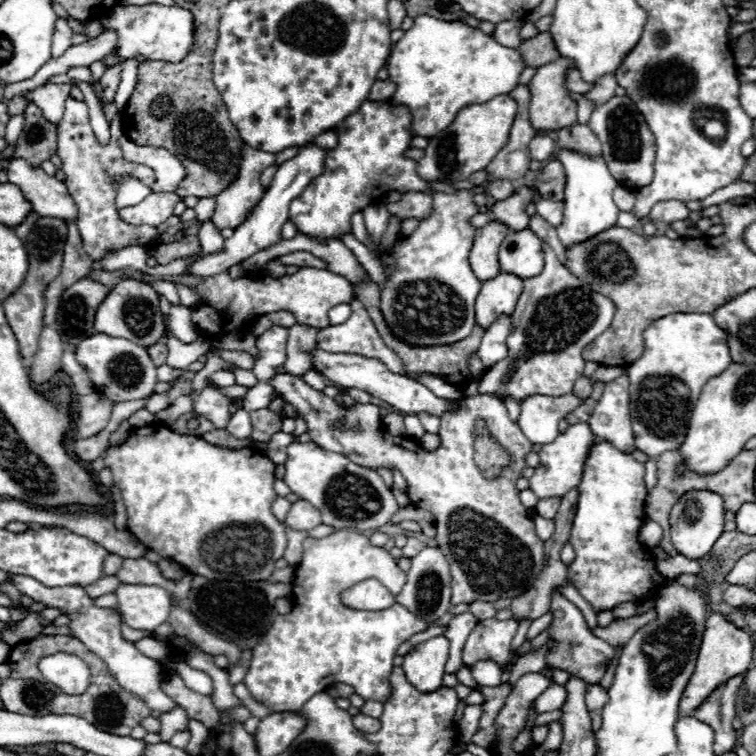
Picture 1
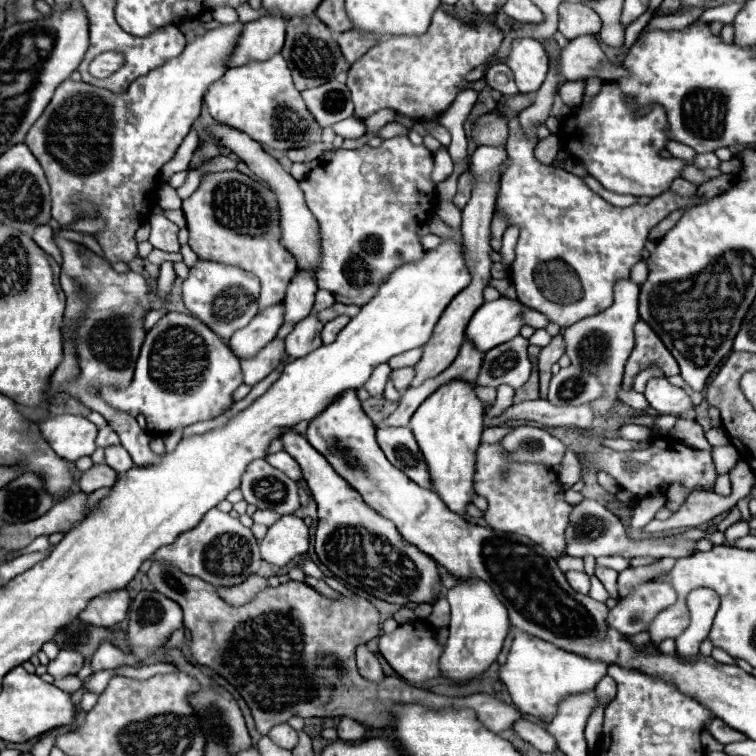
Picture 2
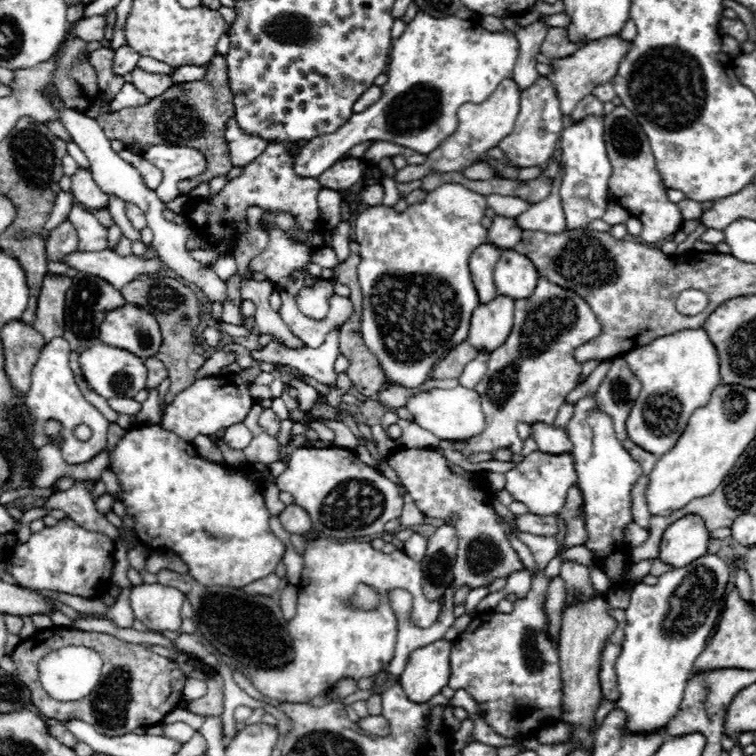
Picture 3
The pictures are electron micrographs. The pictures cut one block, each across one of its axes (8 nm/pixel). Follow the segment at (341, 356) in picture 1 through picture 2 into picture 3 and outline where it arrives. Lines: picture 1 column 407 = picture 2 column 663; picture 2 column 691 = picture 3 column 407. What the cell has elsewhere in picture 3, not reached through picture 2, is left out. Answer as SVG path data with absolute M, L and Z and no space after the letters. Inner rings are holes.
M456 386L452 390L434 388L430 392L420 392L408 398L406 410L414 416L414 422L418 422L422 428L430 430L434 436L442 440L458 440L458 438L470 440L484 428L484 412L480 406L480 396L476 394L476 390L468 390L464 386Z

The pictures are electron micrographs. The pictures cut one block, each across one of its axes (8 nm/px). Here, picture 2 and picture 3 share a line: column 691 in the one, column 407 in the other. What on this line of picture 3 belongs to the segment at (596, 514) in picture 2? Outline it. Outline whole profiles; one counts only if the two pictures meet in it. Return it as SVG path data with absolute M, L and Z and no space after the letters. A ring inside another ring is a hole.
M412 534L406 542L404 542L404 554L406 556L410 556L410 558L414 558L414 560L418 560L418 562L422 562L422 558L424 558L424 554L426 554L426 538L422 536L422 534Z

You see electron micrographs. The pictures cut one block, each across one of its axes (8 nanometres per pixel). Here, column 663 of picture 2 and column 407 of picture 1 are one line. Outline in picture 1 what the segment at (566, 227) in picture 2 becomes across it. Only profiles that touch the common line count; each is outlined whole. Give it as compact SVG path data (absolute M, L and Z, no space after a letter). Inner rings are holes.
M408 192L402 196L400 202L389 203L386 208L390 216L396 216L400 222L408 218L424 220L432 214L432 196L422 192Z

